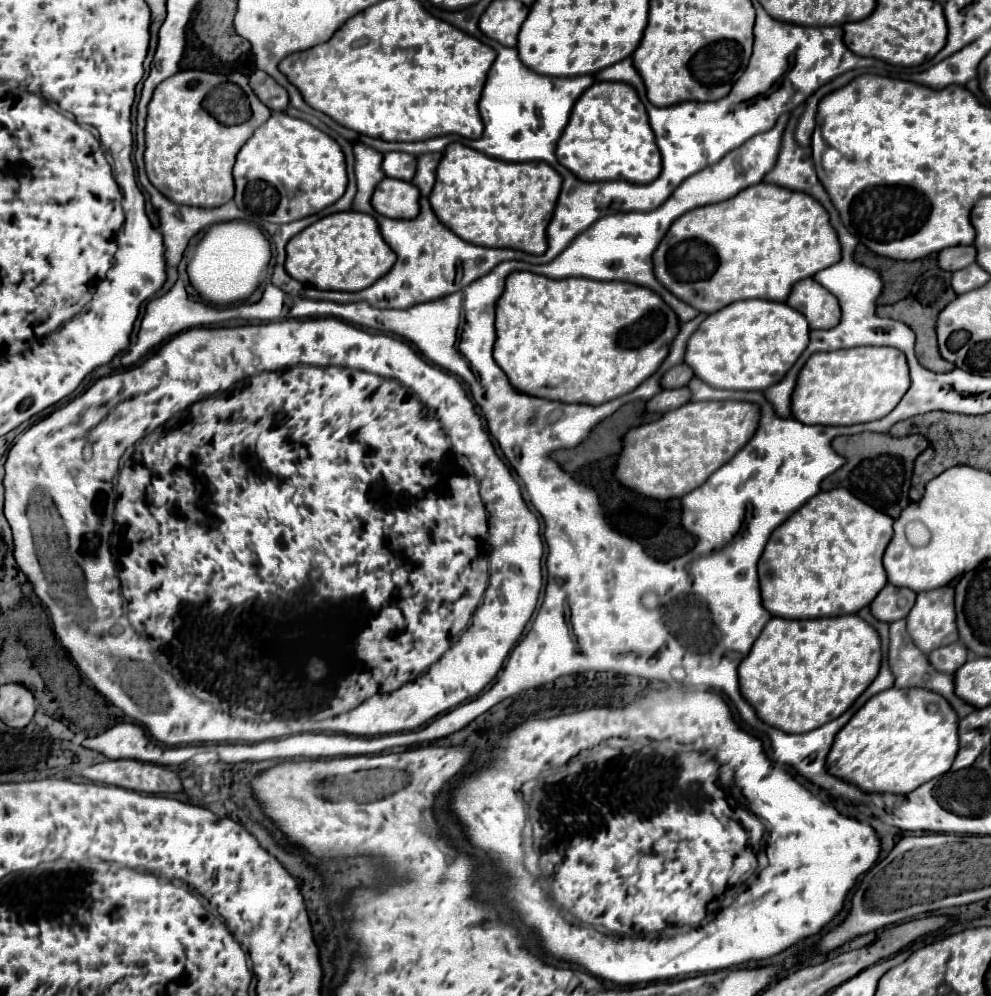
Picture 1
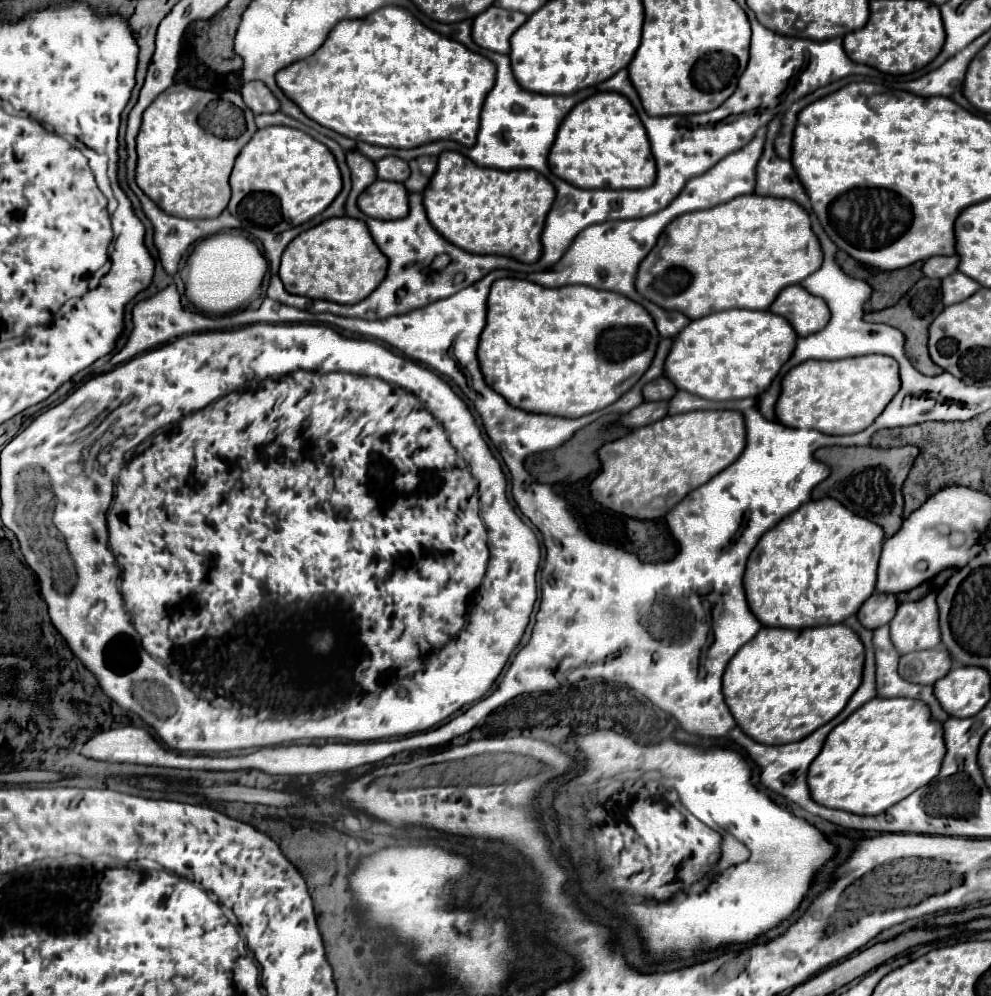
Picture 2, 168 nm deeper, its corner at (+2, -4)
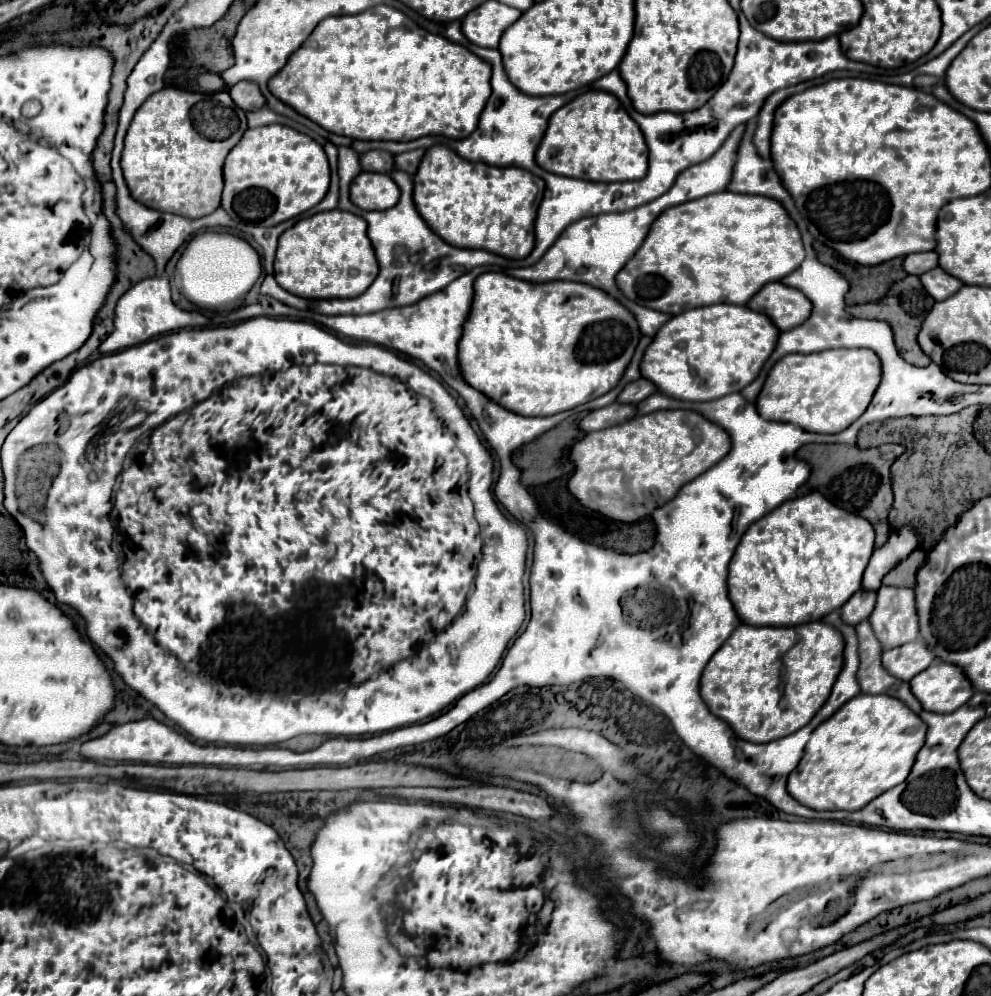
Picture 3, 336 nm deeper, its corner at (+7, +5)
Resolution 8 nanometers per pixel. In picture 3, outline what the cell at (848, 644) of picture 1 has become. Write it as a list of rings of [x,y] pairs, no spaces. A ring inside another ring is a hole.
[[[808,622],[808,624],[798,624],[798,626],[786,626],[786,628],[780,628],[780,626],[750,626],[750,624],[742,624],[734,630],[734,634],[724,642],[724,646],[712,656],[712,660],[708,662],[706,670],[704,670],[704,678],[702,678],[702,698],[708,702],[708,708],[712,712],[716,712],[720,718],[726,718],[726,722],[732,726],[732,730],[748,740],[748,742],[772,742],[772,740],[778,740],[782,736],[788,736],[790,732],[796,732],[798,728],[806,726],[814,714],[826,704],[830,692],[832,692],[832,686],[836,682],[836,676],[842,672],[842,666],[844,666],[844,636],[840,634],[840,630],[836,630],[834,626],[830,626],[828,622]]]

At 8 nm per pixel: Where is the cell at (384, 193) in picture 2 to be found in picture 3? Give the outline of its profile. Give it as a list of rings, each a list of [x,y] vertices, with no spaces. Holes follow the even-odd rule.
[[[360,172],[350,186],[350,200],[362,210],[388,210],[400,200],[400,188],[390,174]]]

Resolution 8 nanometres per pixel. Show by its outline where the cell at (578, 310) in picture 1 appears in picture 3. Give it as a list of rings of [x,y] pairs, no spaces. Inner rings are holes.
[[[486,272],[474,282],[474,302],[458,344],[458,356],[466,382],[490,400],[522,416],[552,416],[610,392],[628,368],[640,336],[634,314],[600,288],[568,280],[536,284]]]

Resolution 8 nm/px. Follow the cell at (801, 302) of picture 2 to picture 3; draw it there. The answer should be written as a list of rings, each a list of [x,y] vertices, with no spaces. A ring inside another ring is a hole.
[[[782,282],[764,286],[748,302],[748,308],[772,318],[772,322],[782,332],[804,324],[804,320],[808,320],[808,316],[812,314],[812,302],[804,294],[800,294],[800,290]]]

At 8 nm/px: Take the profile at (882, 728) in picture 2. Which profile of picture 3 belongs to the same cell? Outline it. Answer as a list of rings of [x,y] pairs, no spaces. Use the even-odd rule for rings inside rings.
[[[858,694],[848,704],[844,704],[832,718],[822,722],[806,746],[800,764],[792,770],[788,778],[788,792],[808,808],[816,810],[860,810],[886,790],[898,786],[908,778],[916,754],[924,746],[928,726],[918,714],[914,714],[904,702],[888,694]]]

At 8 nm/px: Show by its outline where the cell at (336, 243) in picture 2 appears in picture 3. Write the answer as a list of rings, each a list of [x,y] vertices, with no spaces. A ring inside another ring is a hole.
[[[342,210],[318,212],[310,218],[302,218],[278,240],[274,276],[284,290],[302,298],[360,296],[378,276],[378,260],[366,236],[366,222]]]

